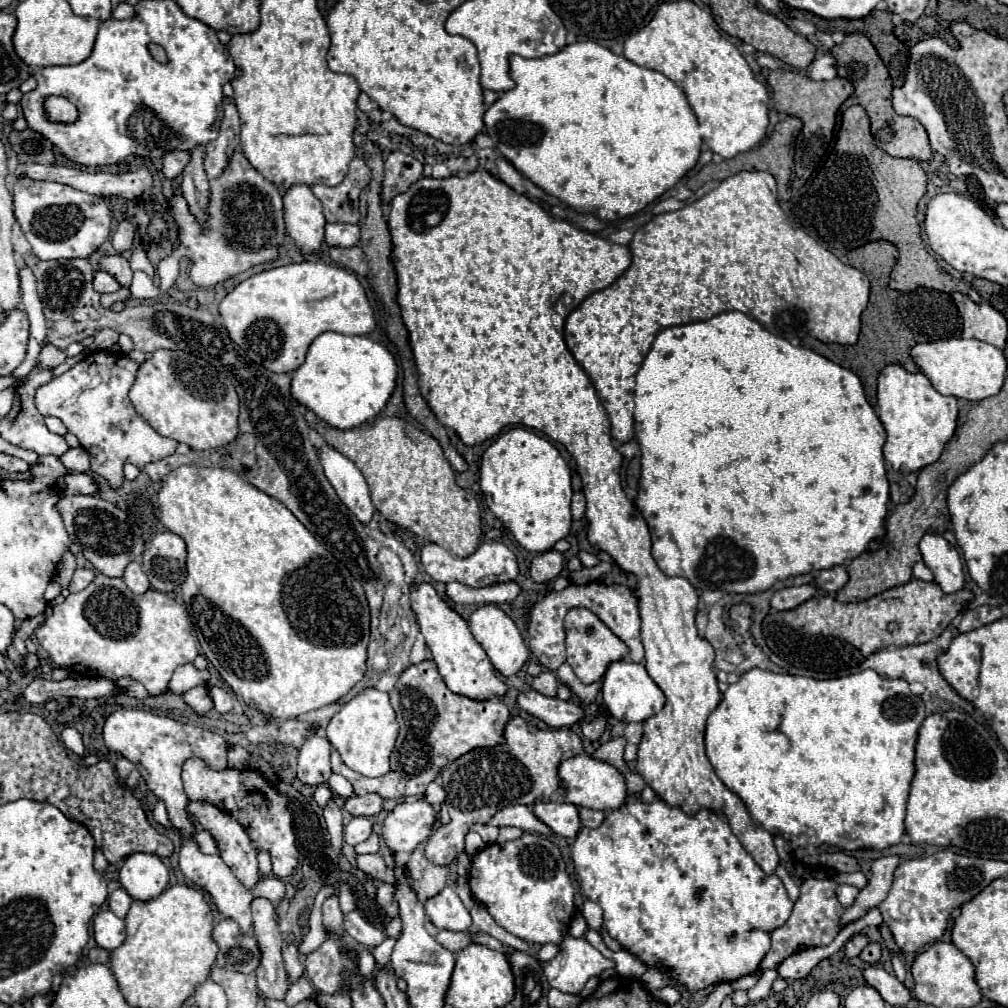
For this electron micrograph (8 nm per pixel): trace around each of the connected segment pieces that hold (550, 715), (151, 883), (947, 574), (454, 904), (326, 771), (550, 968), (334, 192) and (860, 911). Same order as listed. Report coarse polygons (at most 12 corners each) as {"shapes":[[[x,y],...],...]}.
{"shapes":[[[520,693],[518,707],[548,727],[572,727],[586,719],[580,705]],[[152,853],[130,855],[120,883],[132,899],[156,899],[170,871]],[[942,535],[920,553],[944,593],[964,587],[962,559]],[[452,887],[424,903],[438,929],[468,931],[470,913]],[[308,737],[298,755],[298,779],[326,783],[332,743]],[[570,935],[542,965],[550,987],[578,995],[615,967],[584,937]],[[356,155],[336,187],[312,185],[330,223],[358,223],[372,171]],[[898,855],[872,863],[872,877],[854,905],[844,909],[842,927],[862,919],[886,899]]]}

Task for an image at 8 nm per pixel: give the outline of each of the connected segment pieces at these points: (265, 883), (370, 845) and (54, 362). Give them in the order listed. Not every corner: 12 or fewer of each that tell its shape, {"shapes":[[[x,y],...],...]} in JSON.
{"shapes":[[[266,877],[258,883],[258,897],[272,903],[286,893],[278,877]],[[378,835],[356,845],[356,853],[378,853]],[[46,345],[38,367],[54,369],[66,359],[66,351]]]}

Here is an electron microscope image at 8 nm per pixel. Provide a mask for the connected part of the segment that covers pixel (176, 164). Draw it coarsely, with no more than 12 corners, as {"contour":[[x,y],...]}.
{"contour":[[190,153],[164,157],[164,177],[178,179],[190,161]]}

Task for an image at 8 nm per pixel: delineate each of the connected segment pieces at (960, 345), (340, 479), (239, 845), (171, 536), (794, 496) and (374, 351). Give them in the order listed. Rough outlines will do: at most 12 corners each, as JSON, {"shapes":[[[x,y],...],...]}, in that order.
{"shapes":[[[976,339],[918,343],[912,359],[942,395],[998,395],[1004,351]],[[336,449],[318,457],[342,503],[362,521],[374,507],[364,475]],[[190,801],[188,813],[212,833],[224,863],[246,887],[258,859],[232,815]],[[158,533],[144,551],[152,589],[168,593],[186,577],[186,543]],[[740,311],[634,377],[666,575],[760,593],[884,539],[856,373]],[[326,331],[292,395],[338,429],[376,417],[396,389],[394,355]]]}

